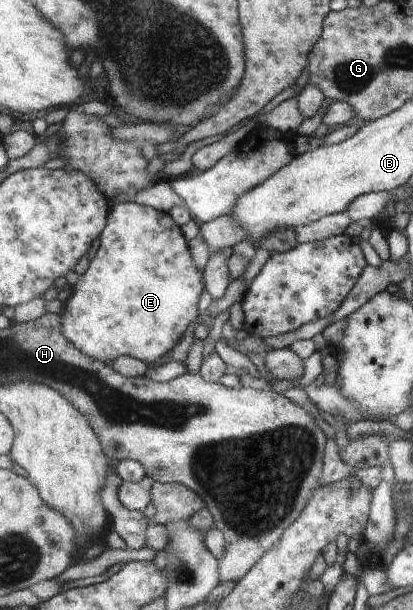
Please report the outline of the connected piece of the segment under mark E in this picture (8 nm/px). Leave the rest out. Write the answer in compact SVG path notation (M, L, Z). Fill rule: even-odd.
M133 201L121 202L111 210L90 267L72 293L65 296L63 330L71 342L97 360L114 364L119 356L135 356L154 365L175 350L187 330L199 321L199 301L205 289L205 274L198 270L189 242L172 214Z

